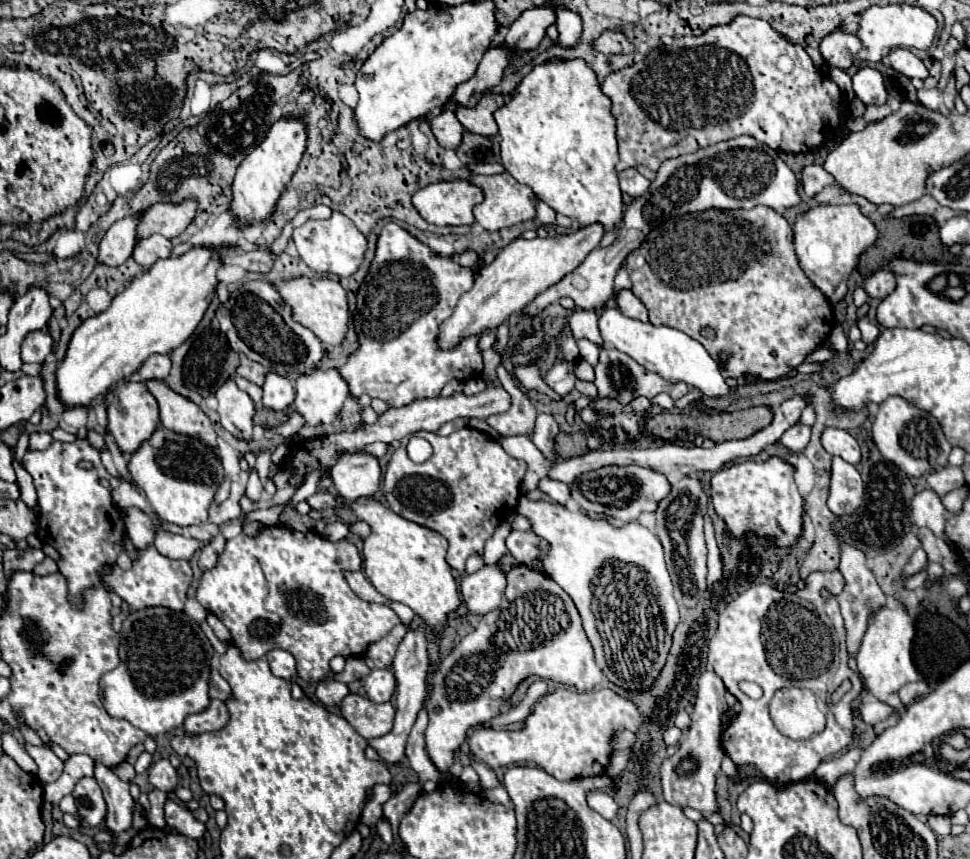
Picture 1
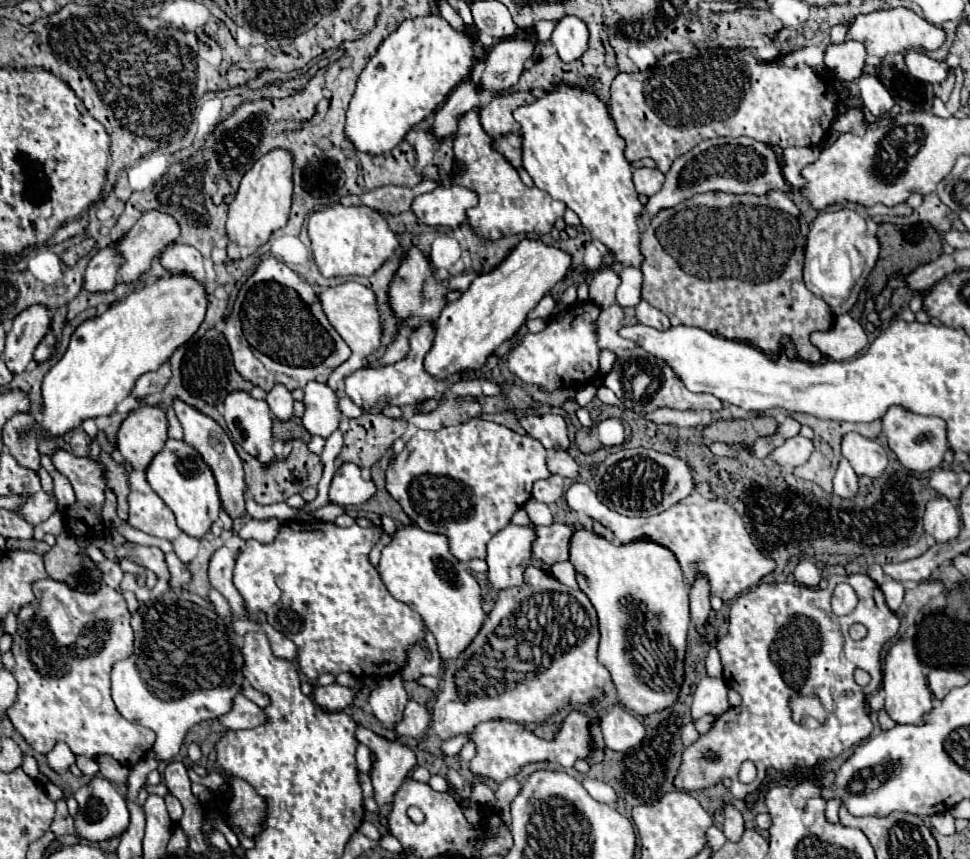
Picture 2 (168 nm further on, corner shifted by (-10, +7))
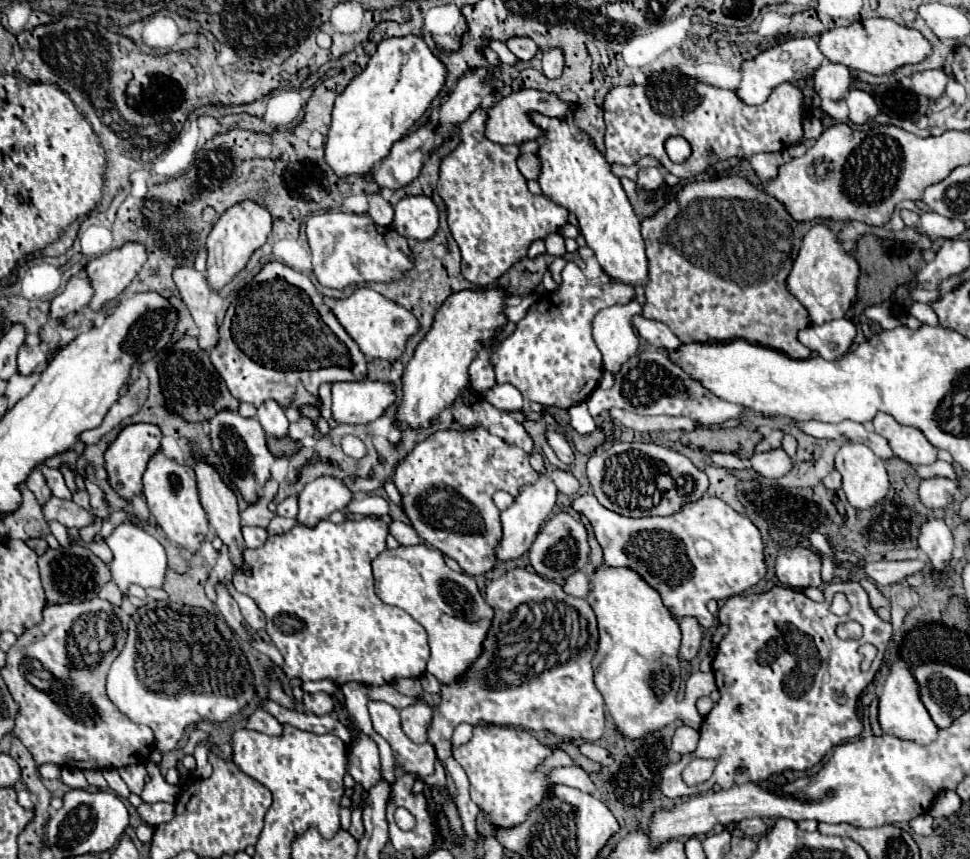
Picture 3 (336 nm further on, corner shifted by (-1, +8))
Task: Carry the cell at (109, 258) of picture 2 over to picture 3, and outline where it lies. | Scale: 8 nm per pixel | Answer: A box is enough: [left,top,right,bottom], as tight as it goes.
[51,274,93,320]

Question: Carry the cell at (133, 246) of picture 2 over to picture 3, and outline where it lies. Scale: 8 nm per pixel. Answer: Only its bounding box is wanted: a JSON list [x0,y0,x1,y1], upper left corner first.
[85,242,147,310]

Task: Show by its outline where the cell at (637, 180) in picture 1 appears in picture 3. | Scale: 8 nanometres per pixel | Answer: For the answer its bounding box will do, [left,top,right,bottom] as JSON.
[637,168,661,190]

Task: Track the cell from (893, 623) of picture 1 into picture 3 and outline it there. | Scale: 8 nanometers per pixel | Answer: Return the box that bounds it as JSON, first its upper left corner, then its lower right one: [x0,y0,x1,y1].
[879,662,937,744]

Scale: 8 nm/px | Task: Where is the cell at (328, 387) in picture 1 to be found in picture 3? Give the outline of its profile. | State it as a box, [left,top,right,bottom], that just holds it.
[289,416,315,440]

